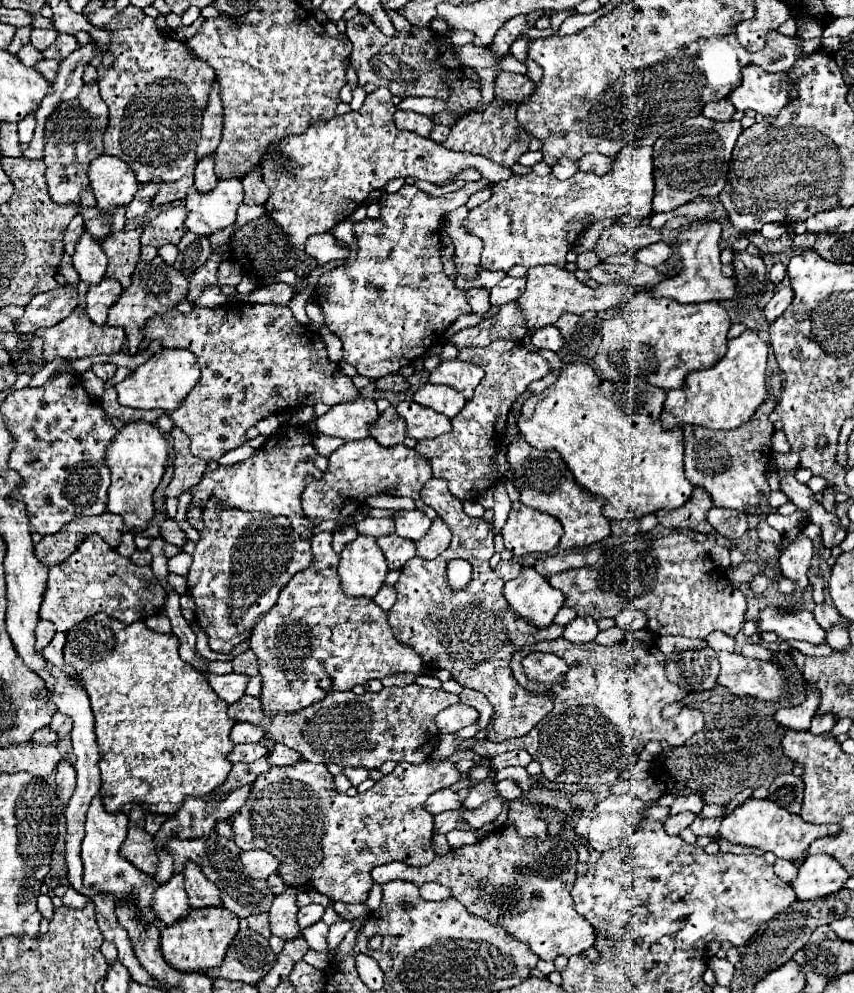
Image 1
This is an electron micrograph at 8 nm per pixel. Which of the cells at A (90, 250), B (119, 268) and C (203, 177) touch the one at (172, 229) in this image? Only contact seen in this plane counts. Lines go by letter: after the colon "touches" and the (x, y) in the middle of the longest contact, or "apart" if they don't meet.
A: apart
B: touches (140, 236)
C: apart

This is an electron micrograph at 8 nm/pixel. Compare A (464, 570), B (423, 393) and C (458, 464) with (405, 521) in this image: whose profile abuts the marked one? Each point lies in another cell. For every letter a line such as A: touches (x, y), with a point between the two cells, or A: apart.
A: apart
B: apart
C: apart

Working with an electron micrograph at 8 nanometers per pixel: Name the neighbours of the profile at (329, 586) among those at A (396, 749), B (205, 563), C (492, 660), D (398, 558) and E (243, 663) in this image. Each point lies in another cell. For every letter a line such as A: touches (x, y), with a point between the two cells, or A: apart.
A: touches (300, 708)
B: touches (283, 588)
C: touches (403, 642)
D: apart
E: touches (256, 660)

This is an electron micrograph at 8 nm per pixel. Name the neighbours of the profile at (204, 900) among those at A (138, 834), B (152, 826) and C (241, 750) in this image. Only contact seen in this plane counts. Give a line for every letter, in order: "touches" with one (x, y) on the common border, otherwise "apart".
A: apart
B: apart
C: apart

